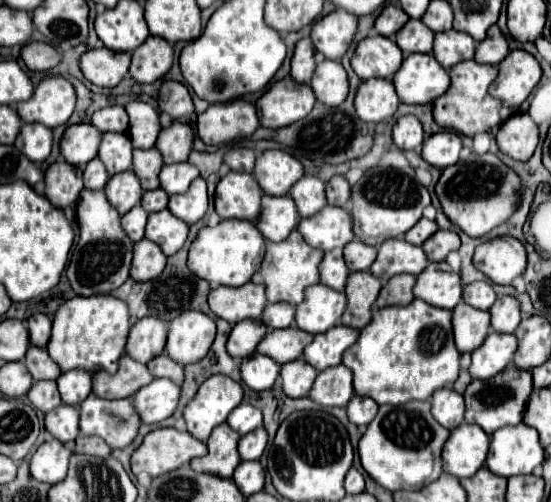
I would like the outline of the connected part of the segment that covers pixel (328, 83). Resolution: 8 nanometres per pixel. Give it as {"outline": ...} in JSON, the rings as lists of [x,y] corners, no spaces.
{"outline":[[[327,58],[319,60],[313,80],[311,80],[311,88],[317,100],[327,106],[339,106],[341,102],[345,102],[347,92],[349,92],[349,82],[347,82],[347,72],[341,66],[341,62],[327,60]]]}

